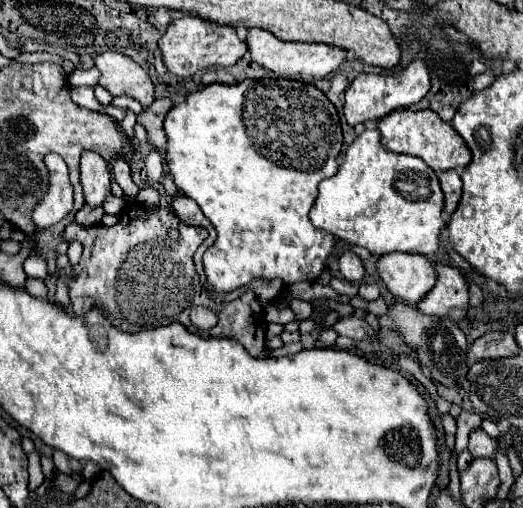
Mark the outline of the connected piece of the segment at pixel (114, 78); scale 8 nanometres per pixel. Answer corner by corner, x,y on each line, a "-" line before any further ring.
104,52
104,54
98,54
94,62
96,62
98,70
102,72
100,86
104,86
112,96
126,94
130,98
136,98
144,108
154,102
154,84
150,80
150,76
132,58
128,58
124,54
118,54
118,52

